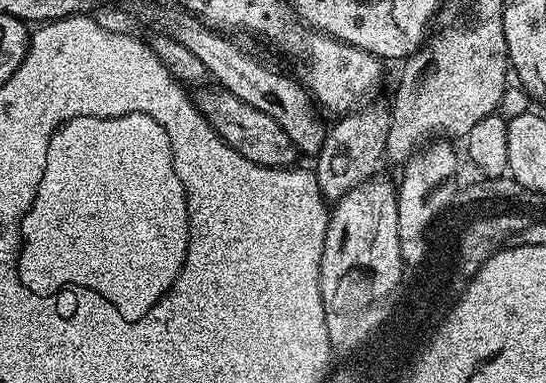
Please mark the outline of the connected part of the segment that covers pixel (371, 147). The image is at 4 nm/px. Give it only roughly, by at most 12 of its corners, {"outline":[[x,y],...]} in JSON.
{"outline":[[363,103],[326,130],[314,154],[328,203],[374,176],[391,110]]}

